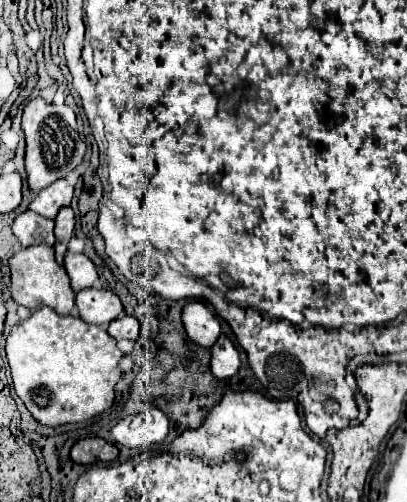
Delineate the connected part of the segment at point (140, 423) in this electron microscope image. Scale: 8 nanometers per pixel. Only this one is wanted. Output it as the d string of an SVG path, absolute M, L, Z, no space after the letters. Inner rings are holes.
M150 408L132 416L122 418L110 430L110 438L118 446L142 448L156 442L162 442L168 434L170 420L158 408Z

